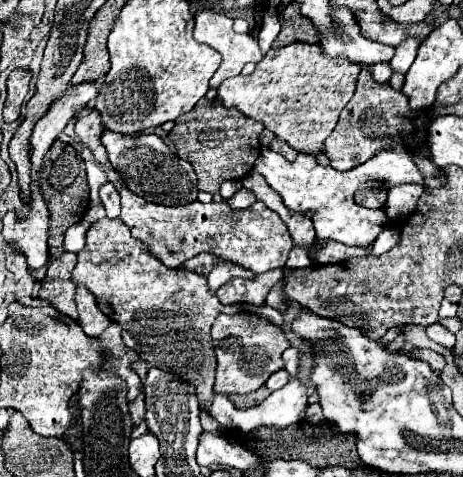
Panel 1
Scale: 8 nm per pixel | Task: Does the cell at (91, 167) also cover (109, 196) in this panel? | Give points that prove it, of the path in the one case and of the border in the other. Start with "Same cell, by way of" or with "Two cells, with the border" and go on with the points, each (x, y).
Two cells, with the border (101, 205), (99, 187), (103, 186), (104, 184), (106, 184), (106, 182), (109, 181)

